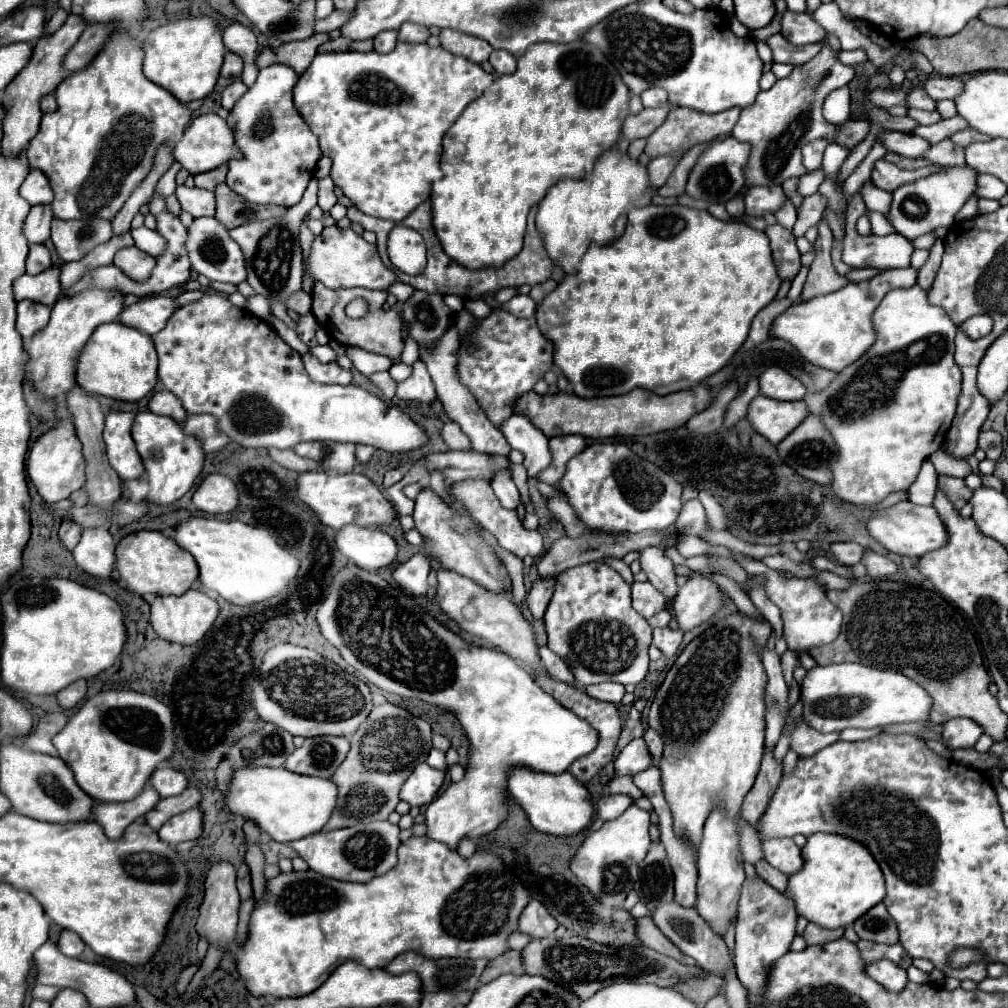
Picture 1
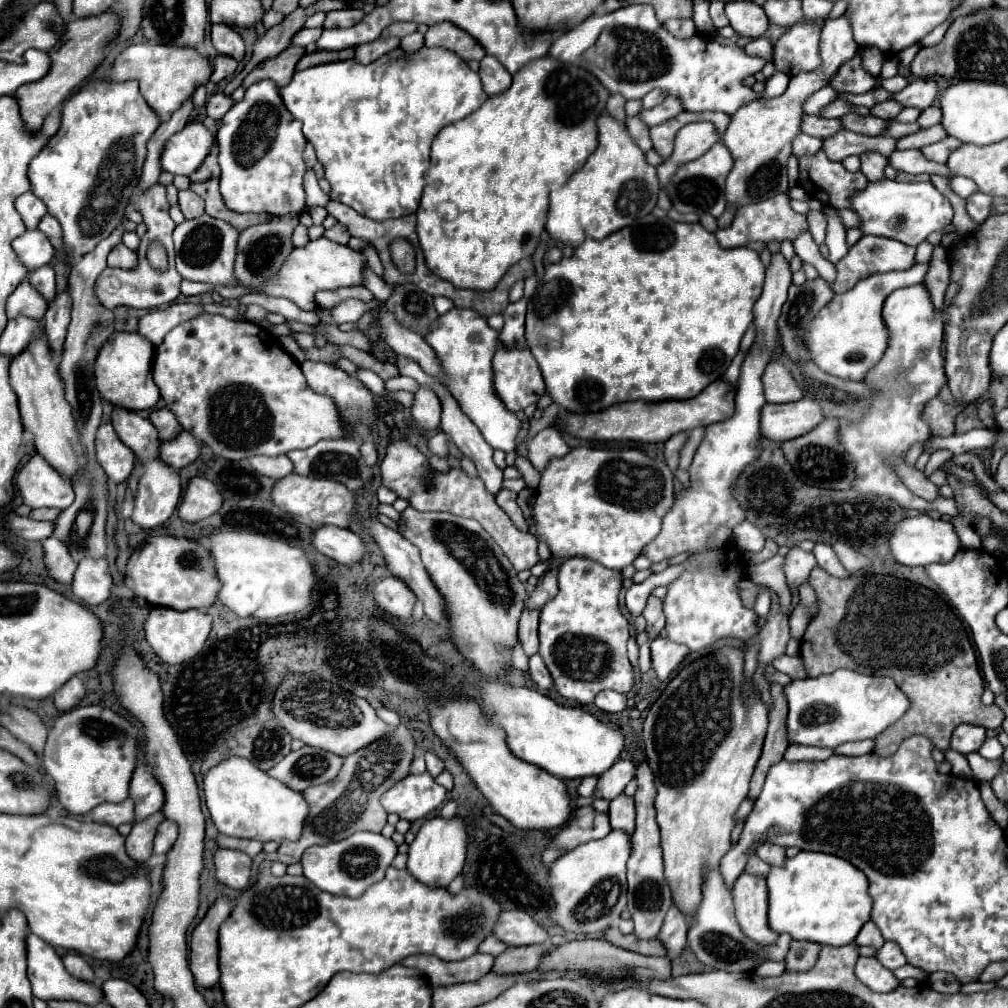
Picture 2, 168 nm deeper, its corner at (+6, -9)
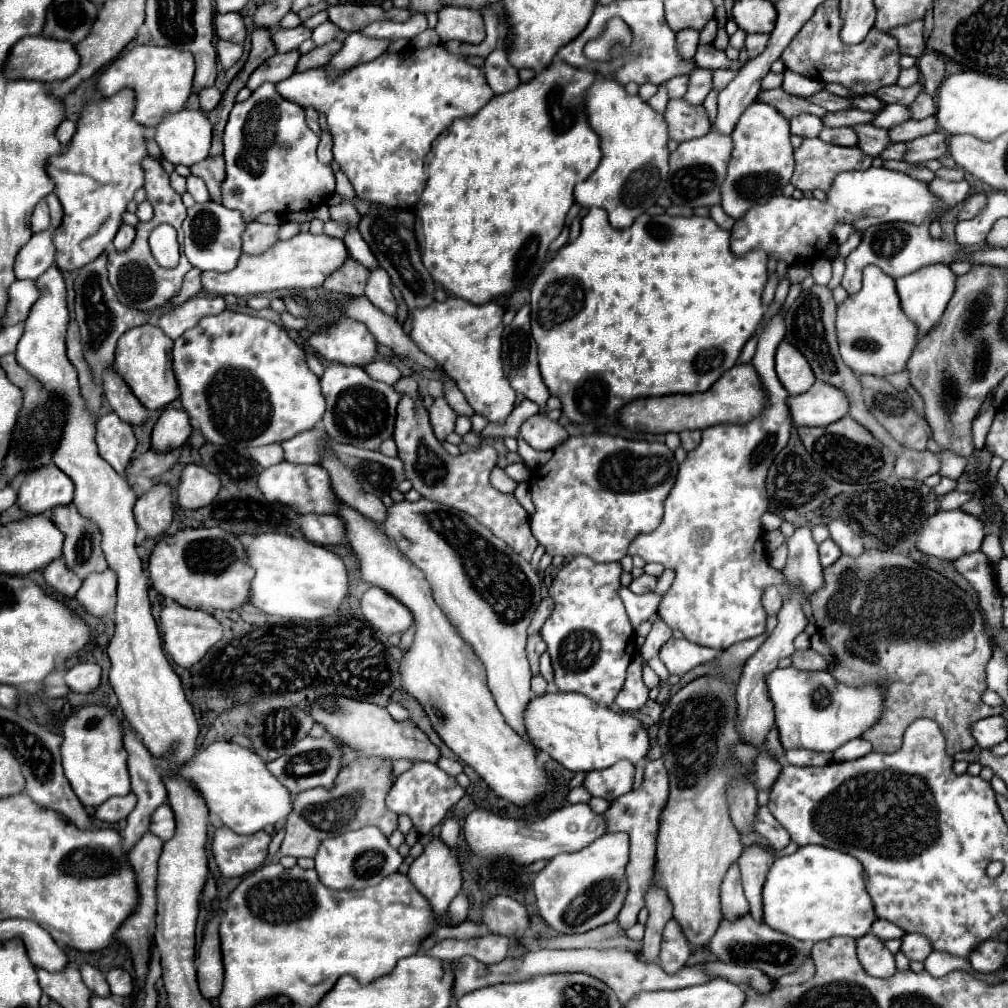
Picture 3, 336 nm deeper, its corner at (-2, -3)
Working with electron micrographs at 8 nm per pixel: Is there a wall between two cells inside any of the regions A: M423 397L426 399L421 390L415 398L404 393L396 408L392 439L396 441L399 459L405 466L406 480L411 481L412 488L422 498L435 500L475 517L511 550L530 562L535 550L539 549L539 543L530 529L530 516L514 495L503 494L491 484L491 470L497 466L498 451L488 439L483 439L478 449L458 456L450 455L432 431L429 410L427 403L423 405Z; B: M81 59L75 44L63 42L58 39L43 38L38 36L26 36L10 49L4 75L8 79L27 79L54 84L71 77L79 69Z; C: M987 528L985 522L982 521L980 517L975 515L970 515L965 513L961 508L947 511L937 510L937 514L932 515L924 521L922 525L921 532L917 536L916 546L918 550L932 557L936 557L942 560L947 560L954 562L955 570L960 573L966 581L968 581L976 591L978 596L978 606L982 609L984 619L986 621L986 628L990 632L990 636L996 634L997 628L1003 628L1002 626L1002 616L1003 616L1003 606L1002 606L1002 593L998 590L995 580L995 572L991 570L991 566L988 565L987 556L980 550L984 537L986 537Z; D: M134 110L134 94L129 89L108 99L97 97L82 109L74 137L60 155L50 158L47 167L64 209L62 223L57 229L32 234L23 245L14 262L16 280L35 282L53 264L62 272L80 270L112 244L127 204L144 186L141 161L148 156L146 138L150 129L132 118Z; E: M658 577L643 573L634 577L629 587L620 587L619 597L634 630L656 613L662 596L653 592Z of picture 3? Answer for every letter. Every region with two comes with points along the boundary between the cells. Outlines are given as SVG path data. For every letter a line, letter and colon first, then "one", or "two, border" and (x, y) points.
A: one
B: one
C: two, border (980, 550), (974, 553), (963, 554), (953, 561)
D: two, border (52, 230), (51, 238), (55, 252), (54, 264)
E: two, border (628, 587), (635, 593), (652, 592)

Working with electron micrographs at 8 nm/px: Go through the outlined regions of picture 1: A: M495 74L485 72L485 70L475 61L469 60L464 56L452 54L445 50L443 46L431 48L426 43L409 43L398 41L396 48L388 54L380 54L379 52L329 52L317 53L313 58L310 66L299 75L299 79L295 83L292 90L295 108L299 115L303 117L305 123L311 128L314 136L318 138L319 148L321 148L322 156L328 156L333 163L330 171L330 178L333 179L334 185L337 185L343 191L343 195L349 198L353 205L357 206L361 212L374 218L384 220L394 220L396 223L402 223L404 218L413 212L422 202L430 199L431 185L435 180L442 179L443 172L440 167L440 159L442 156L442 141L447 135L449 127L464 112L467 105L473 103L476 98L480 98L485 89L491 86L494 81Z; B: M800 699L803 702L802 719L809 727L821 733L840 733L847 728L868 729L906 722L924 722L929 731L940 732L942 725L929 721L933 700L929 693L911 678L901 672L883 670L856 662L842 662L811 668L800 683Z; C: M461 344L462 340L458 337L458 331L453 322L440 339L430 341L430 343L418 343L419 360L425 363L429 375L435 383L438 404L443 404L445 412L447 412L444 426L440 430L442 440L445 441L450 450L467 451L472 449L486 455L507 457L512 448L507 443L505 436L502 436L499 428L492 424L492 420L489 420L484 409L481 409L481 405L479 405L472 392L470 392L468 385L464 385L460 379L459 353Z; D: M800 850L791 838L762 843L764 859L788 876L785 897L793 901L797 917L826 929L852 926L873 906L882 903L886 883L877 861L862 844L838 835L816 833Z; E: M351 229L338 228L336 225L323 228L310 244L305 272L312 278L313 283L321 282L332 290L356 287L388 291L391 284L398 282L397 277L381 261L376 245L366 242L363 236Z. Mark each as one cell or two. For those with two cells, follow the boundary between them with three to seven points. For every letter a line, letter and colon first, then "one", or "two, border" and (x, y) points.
A: one
B: one
C: two, border (446, 420), (452, 420), (460, 428), (469, 438), (472, 448)
D: two, border (801, 850), (800, 858), (802, 865), (788, 876)
E: one

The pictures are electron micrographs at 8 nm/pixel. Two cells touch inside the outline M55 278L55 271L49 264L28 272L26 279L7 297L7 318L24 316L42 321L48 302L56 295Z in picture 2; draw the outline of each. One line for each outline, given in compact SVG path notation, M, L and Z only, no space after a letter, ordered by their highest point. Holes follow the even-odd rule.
M42 265L33 271L28 272L26 277L27 281L30 281L30 285L37 289L38 293L41 293L48 302L52 301L56 295L56 274L54 269L48 265Z
M27 278L20 283L6 300L8 319L24 316L32 320L42 321L48 309L48 301L35 287L30 285Z

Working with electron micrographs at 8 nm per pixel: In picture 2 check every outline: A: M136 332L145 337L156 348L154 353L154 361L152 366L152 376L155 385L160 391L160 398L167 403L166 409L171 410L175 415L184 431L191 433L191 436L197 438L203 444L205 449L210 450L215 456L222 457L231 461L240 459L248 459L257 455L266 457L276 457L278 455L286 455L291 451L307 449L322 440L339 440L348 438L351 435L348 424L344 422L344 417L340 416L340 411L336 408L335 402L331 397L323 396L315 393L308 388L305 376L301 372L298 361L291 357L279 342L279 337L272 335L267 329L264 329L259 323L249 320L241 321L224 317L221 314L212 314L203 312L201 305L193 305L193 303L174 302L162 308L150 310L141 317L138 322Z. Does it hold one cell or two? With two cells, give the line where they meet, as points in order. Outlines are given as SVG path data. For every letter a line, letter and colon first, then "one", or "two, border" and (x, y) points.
A: two, border (202, 312), (177, 324), (156, 347)

